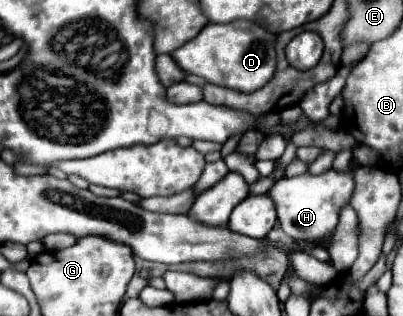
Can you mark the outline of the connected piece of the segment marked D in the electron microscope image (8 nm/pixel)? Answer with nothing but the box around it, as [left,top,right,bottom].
[172,21,276,91]

